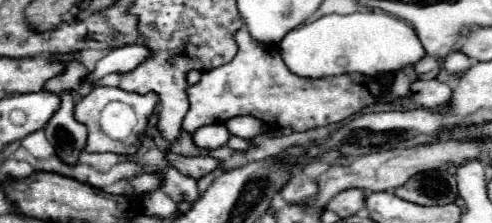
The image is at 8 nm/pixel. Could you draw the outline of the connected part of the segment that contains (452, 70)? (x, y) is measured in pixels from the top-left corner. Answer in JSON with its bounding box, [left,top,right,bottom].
[443,50,473,76]

